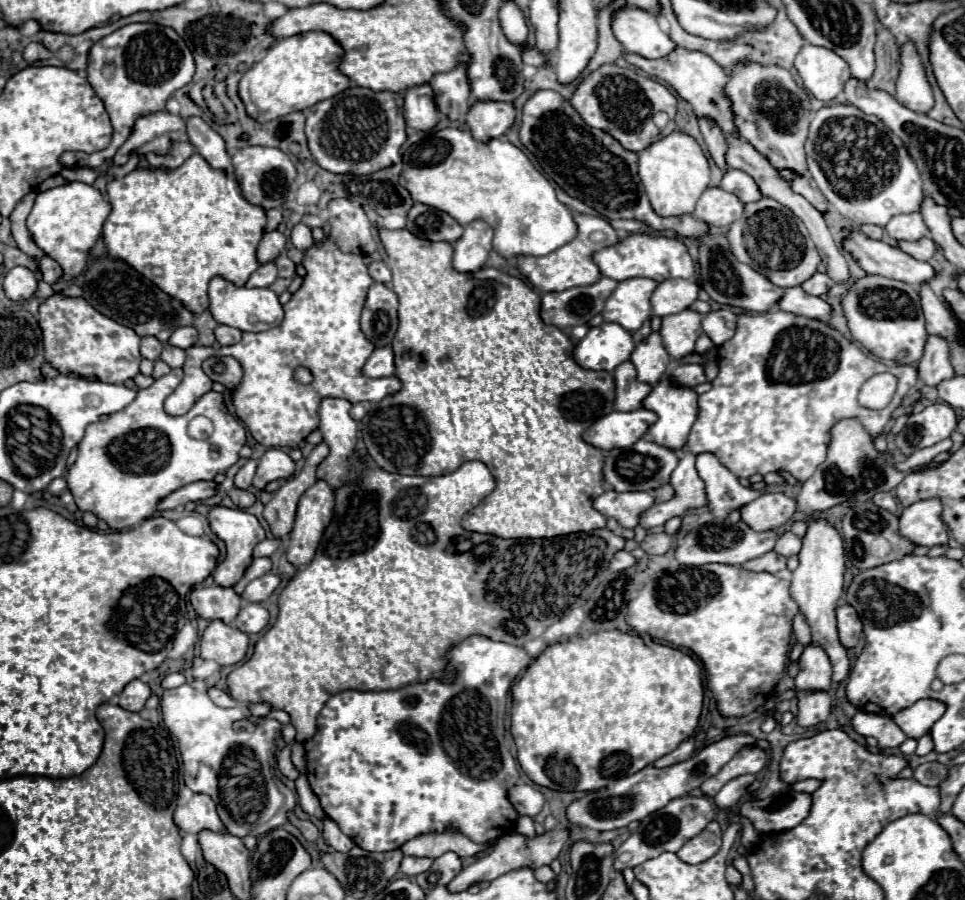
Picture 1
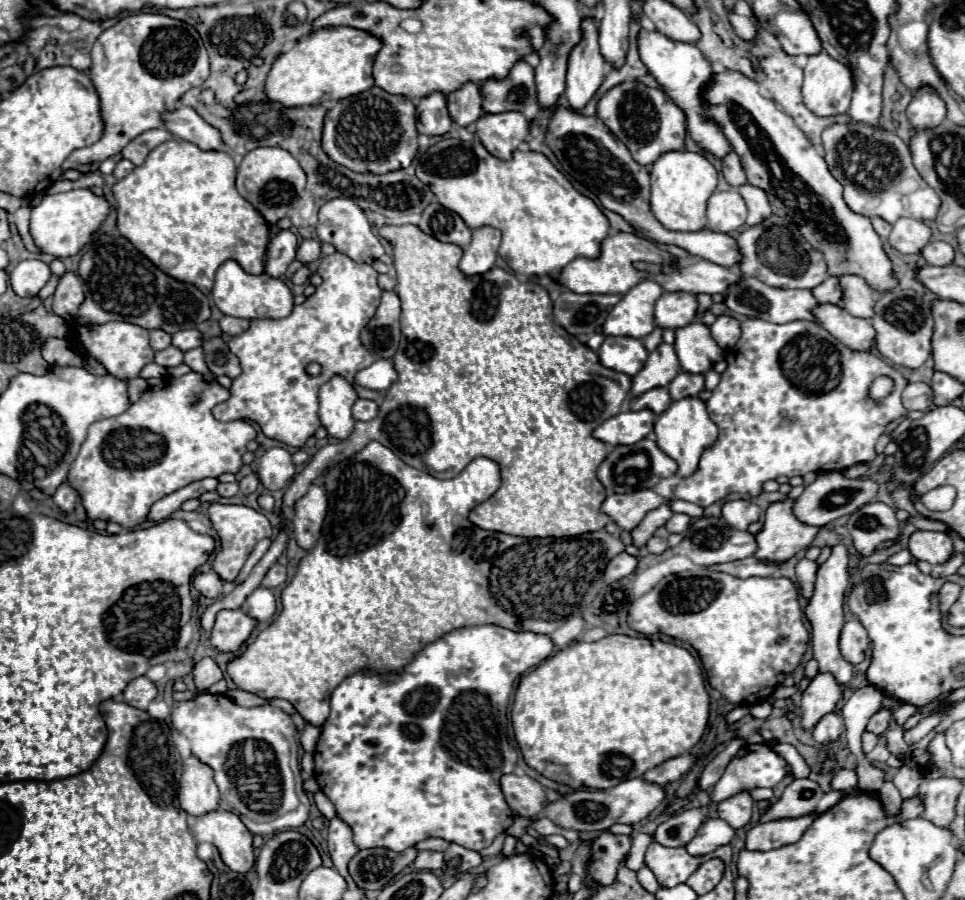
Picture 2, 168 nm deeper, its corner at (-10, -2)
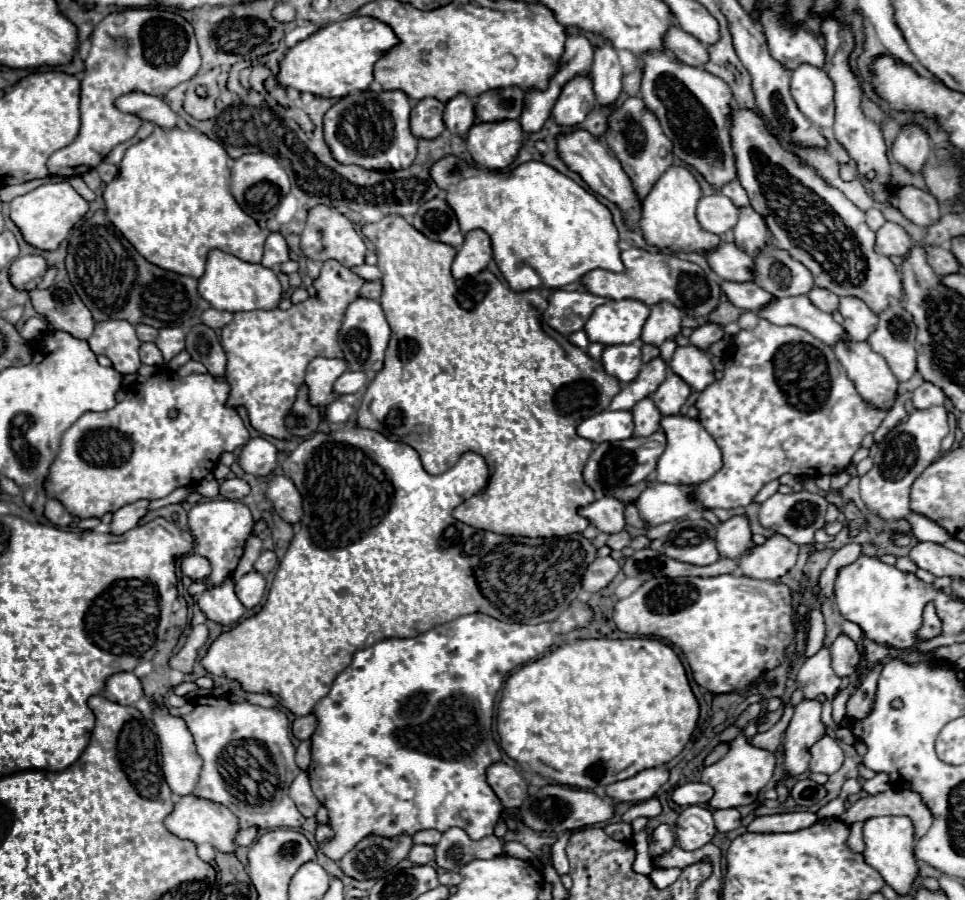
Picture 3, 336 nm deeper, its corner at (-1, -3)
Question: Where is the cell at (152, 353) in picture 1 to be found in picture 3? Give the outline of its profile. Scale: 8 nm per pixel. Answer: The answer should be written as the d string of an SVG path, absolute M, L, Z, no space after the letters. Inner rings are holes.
M138 324L136 326L136 334L138 334L140 342L154 342L156 336L158 336L158 330L156 328L150 328L146 324Z

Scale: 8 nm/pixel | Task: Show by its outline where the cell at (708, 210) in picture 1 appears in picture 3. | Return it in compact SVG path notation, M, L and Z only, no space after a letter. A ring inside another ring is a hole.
M722 194L702 196L696 208L696 218L704 230L722 234L734 228L734 224L738 222L738 208Z

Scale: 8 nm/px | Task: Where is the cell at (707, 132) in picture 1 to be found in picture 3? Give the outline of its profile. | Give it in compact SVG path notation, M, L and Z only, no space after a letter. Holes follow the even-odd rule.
M732 180L730 184L726 184L720 192L722 192L724 196L728 196L736 208L750 206L750 200L748 200L748 196L746 196L746 190L740 186L738 180Z

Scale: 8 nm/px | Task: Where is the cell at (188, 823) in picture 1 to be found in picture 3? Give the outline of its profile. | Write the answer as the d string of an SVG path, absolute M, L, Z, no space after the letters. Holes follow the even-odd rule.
M152 702L152 722L160 740L160 750L162 750L162 772L164 778L168 782L168 786L172 788L174 794L184 796L184 794L192 794L198 776L200 776L200 768L202 768L202 758L196 752L194 746L194 738L190 734L190 730L186 728L186 722L180 716L170 714L170 710L162 704Z

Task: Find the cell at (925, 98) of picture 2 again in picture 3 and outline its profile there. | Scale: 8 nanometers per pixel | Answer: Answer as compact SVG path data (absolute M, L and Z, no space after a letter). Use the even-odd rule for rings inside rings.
M906 126L892 146L894 160L910 174L920 174L930 156L930 140L920 126Z

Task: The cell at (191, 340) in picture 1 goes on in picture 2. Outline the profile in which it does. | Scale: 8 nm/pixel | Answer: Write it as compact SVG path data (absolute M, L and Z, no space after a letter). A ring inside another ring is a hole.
M187 329L187 331L179 331L173 335L173 347L181 349L181 351L189 351L195 349L203 343L203 337L197 329Z

